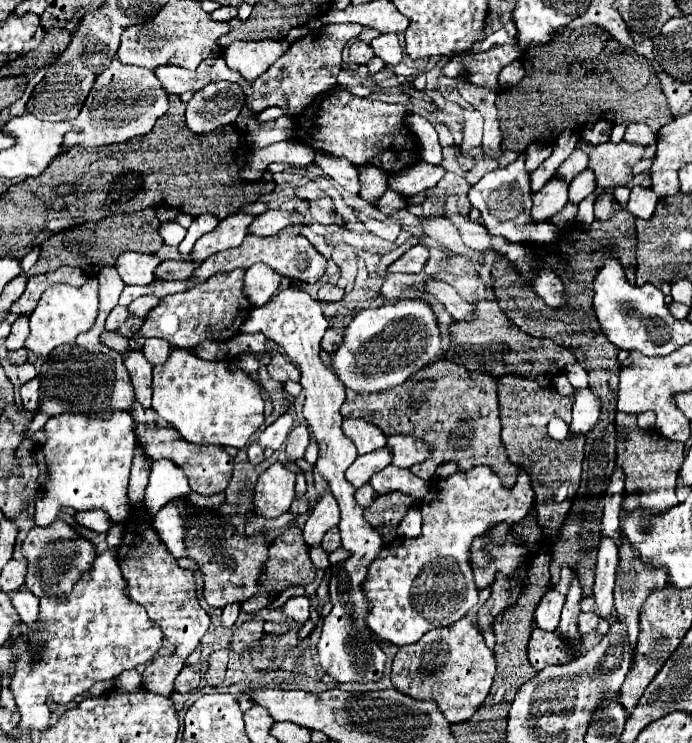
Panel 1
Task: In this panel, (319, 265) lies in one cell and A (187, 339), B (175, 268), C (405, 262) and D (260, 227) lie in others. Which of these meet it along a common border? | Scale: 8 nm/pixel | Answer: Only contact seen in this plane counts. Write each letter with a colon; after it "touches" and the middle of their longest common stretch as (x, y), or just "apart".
A: touches (221, 272)
B: touches (195, 271)
C: apart
D: touches (258, 235)

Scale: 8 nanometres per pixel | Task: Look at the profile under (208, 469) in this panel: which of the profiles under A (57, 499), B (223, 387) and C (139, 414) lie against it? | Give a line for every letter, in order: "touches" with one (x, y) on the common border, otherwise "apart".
A: touches (134, 433)
B: touches (186, 439)
C: touches (146, 423)

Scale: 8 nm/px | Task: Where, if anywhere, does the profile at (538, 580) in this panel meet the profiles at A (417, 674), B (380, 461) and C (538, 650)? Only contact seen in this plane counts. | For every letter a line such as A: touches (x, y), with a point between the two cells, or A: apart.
A: touches (491, 684)
B: apart
C: touches (527, 652)

